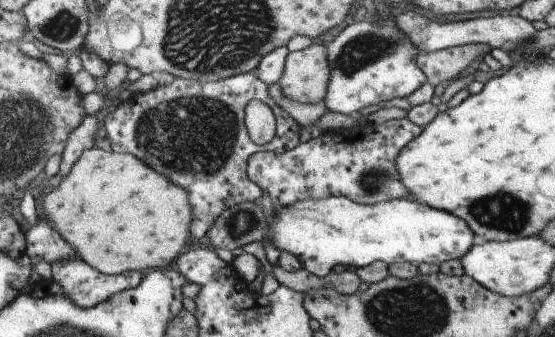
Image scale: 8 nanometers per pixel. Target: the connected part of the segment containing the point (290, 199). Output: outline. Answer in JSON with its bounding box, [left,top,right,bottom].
[249,117,425,208]

